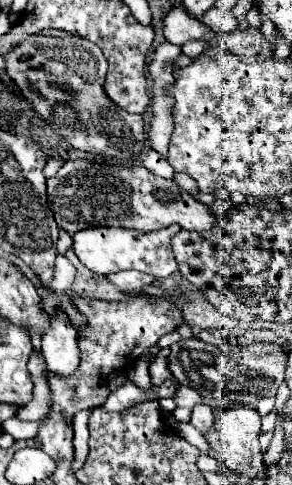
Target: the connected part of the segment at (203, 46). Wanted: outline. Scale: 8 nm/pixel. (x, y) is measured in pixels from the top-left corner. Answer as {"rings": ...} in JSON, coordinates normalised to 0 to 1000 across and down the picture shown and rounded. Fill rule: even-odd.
{"rings":[[[654,82],[654,87],[634,87],[634,91],[620,95],[627,111],[640,111],[640,115],[654,115],[654,120],[668,120],[668,115],[682,115],[688,107],[723,103],[723,99],[729,99],[729,95],[716,95],[709,87],[682,87],[682,82]]]}

